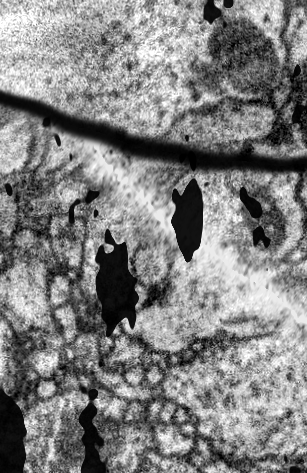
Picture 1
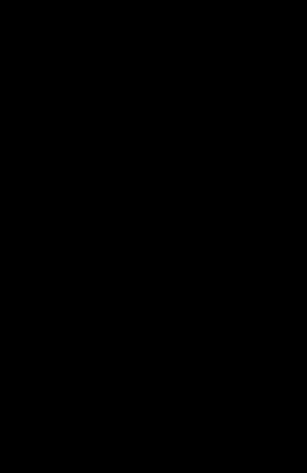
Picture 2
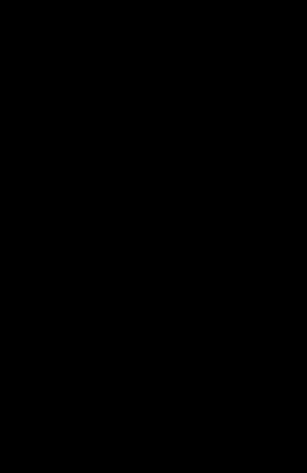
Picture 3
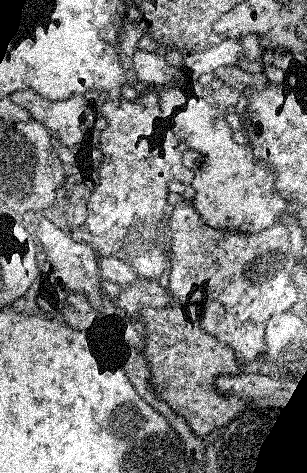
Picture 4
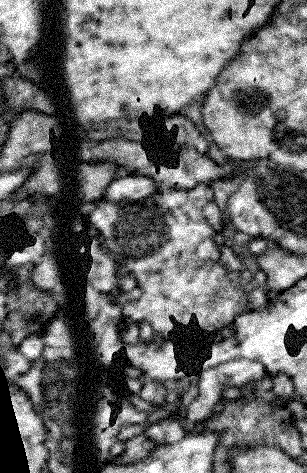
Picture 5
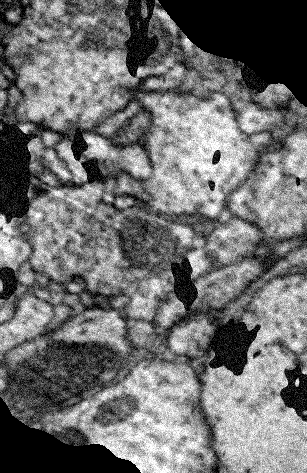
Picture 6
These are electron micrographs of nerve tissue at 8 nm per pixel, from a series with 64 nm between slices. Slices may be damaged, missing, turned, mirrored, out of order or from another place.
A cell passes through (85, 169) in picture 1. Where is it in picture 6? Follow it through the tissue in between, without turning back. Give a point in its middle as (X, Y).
(196, 262)

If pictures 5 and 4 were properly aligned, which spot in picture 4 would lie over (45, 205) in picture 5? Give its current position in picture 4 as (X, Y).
(246, 346)

